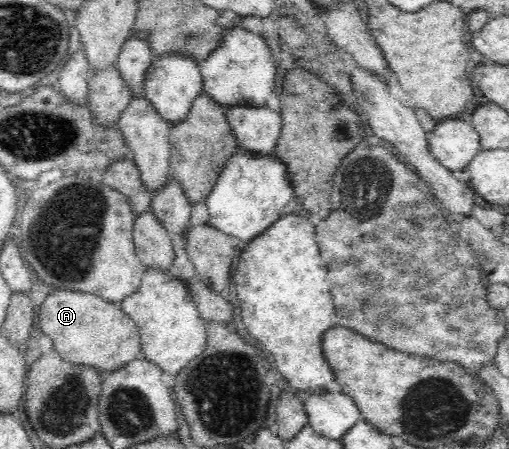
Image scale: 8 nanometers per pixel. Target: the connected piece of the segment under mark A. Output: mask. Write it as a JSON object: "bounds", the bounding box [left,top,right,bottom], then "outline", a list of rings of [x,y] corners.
{"bounds":[37,289,142,373],"outline":[[[55,289],[37,311],[38,326],[53,341],[53,349],[67,363],[87,366],[99,373],[119,371],[142,355],[137,324],[119,307],[98,295]]]}

